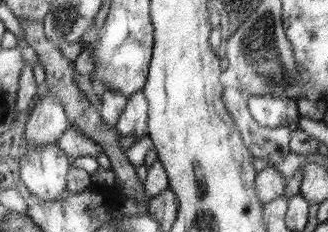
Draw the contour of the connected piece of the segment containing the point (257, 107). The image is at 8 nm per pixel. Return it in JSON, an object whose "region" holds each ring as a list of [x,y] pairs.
{"region":[[[249,95],[247,98],[252,117],[264,127],[288,127],[299,119],[299,109],[295,100],[272,95]]]}

